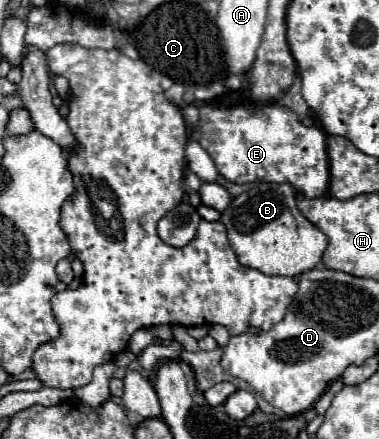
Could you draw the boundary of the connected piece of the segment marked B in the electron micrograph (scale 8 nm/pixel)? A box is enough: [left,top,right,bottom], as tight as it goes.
[222,182,328,276]

